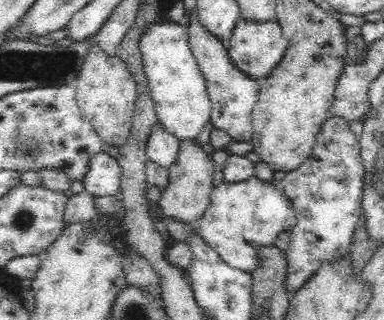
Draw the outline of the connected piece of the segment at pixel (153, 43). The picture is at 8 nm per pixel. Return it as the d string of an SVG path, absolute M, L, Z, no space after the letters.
M157 21L144 30L139 48L156 122L180 141L195 140L210 120L211 103L205 79L189 44L187 28L177 21Z

